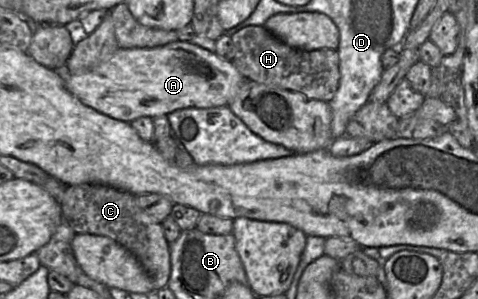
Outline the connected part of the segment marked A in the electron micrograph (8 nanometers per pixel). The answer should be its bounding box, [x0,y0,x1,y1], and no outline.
[59,40,246,123]

